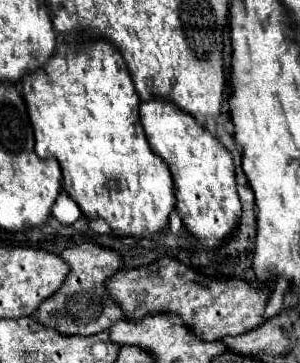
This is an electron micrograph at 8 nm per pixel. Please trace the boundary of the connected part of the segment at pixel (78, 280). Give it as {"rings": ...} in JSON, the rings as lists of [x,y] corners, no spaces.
{"rings":[[[83,243],[65,249],[61,253],[61,259],[69,265],[67,279],[63,281],[59,291],[55,291],[39,305],[39,309],[33,313],[35,321],[39,321],[47,329],[55,329],[61,335],[81,335],[81,337],[101,333],[111,323],[121,321],[123,319],[121,307],[111,297],[107,297],[107,289],[103,287],[103,281],[121,267],[119,255],[111,249],[103,249],[93,243]]]}

